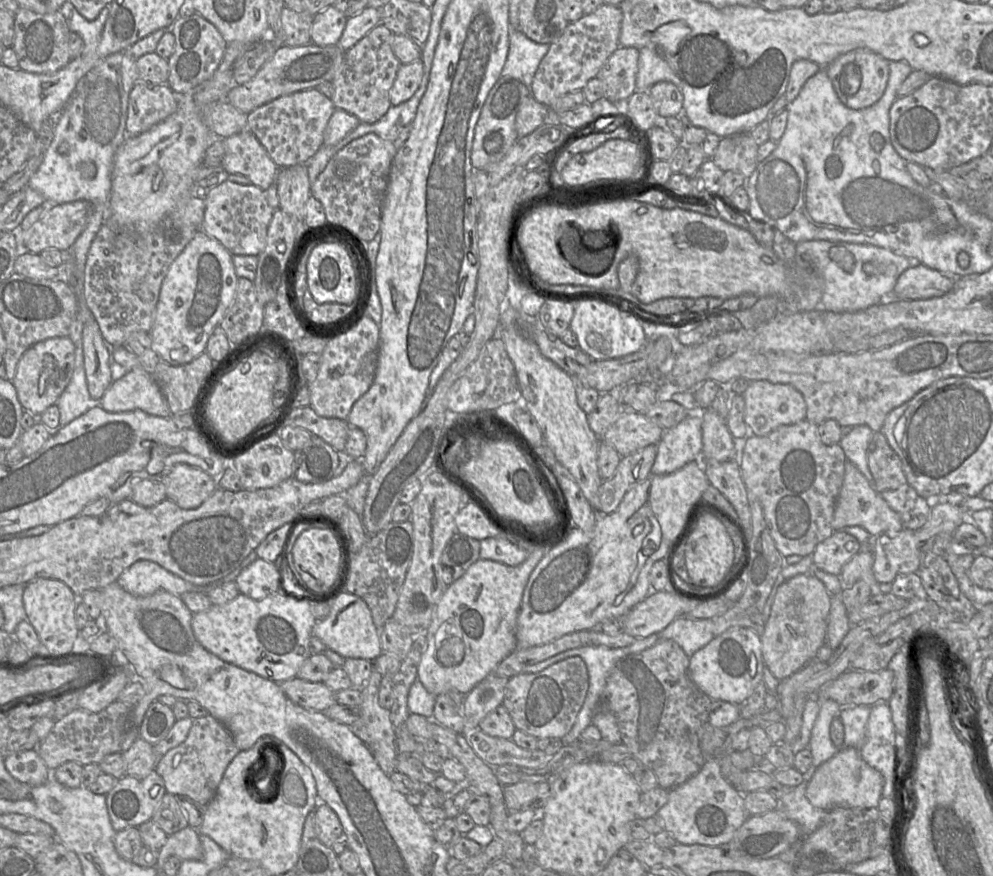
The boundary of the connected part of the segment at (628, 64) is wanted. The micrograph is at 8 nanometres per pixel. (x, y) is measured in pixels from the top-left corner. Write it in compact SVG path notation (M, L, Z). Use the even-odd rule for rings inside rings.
M619 46L597 74L603 83L604 97L611 102L626 101L636 91L639 49Z

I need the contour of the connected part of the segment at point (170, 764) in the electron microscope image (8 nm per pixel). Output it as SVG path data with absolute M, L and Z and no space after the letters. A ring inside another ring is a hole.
M208 714L193 719L185 741L159 757L155 771L162 777L168 793L185 795L206 806L214 797L227 766L239 751L228 729Z

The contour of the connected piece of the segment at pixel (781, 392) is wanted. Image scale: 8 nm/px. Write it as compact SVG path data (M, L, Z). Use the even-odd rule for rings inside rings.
M766 380L750 381L742 396L745 402L744 421L754 436L765 436L779 426L806 419L807 406L804 397L790 384Z

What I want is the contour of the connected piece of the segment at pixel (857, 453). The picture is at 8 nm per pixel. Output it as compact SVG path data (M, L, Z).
M867 425L854 426L851 432L843 436L838 444L843 449L847 460L857 466L871 487L876 490L876 483L867 459L867 449L873 434L874 431Z

